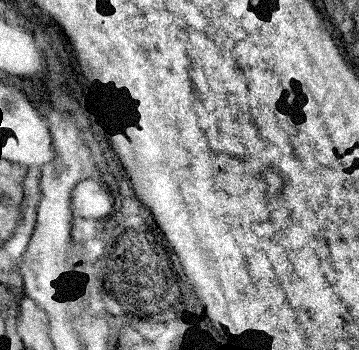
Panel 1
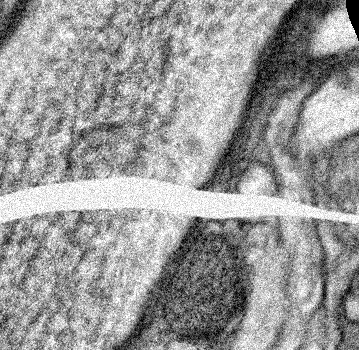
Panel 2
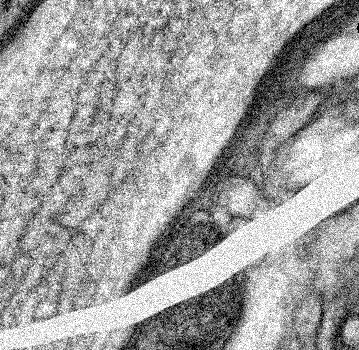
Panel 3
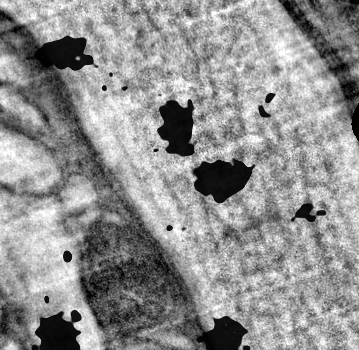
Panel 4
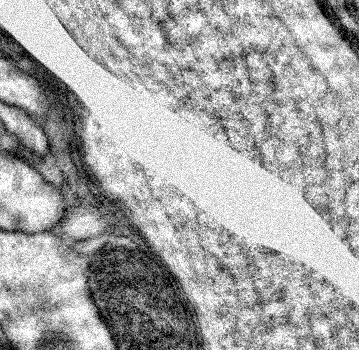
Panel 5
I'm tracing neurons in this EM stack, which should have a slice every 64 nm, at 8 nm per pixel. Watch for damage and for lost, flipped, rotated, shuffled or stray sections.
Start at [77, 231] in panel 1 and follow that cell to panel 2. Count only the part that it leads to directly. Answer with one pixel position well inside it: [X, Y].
[257, 235]

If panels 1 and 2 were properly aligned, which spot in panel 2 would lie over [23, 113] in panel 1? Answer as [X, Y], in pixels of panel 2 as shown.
[330, 89]

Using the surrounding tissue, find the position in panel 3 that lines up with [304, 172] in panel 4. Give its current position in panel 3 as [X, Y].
[5, 165]

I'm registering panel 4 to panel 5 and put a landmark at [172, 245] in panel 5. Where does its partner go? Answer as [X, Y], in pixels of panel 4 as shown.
[170, 216]

